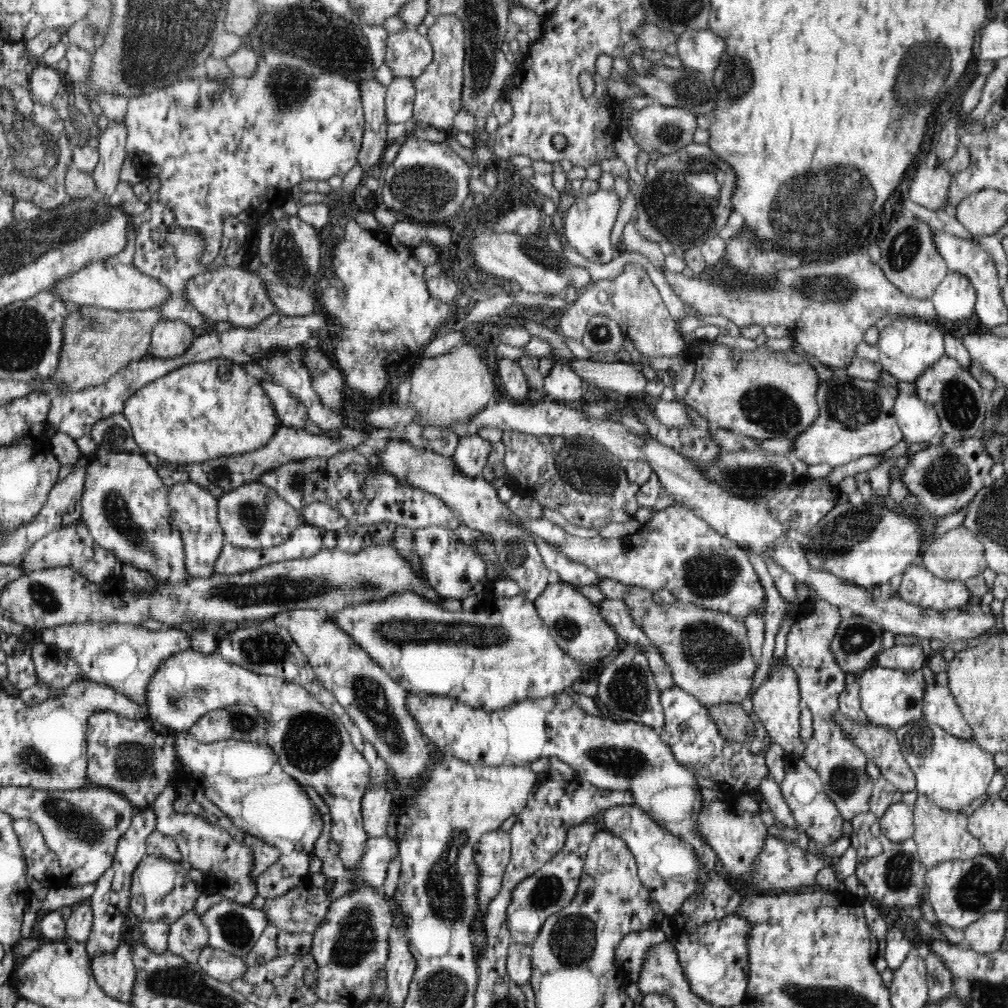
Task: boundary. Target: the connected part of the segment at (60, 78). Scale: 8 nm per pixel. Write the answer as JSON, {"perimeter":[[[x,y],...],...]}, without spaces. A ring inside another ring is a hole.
{"perimeter":[[[40,62],[29,79],[29,88],[33,98],[45,106],[50,106],[64,84],[67,82],[63,73],[58,72],[55,66],[44,65]]]}

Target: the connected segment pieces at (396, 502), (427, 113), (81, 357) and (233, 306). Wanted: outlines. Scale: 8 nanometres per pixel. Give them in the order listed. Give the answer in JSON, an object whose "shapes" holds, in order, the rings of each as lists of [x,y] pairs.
{"shapes":[[[[356,451],[340,452],[331,458],[306,458],[288,462],[278,469],[266,472],[256,481],[275,490],[290,506],[301,509],[310,503],[326,503],[338,509],[350,525],[393,522],[411,529],[442,526],[456,529],[462,525],[460,517],[438,497],[420,489],[398,485],[396,477],[380,472],[374,477],[369,472],[368,458]]],[[[456,16],[436,17],[436,23],[428,28],[426,36],[432,43],[434,58],[432,58],[430,66],[426,66],[427,70],[413,80],[416,88],[413,116],[416,122],[423,126],[434,126],[439,130],[448,131],[453,128],[452,122],[462,108],[461,93],[464,83],[463,64],[465,59],[464,24]]],[[[79,306],[77,312],[68,312],[64,320],[64,343],[56,371],[51,375],[52,380],[59,380],[59,392],[55,394],[71,393],[88,387],[104,384],[113,374],[132,361],[140,360],[150,355],[150,340],[152,328],[164,320],[162,306],[134,309],[132,311],[116,311],[106,308]]],[[[225,264],[204,268],[204,272],[186,281],[184,298],[205,318],[217,322],[230,322],[234,327],[250,328],[259,325],[277,310],[268,298],[260,277],[244,268],[233,268]]]]}

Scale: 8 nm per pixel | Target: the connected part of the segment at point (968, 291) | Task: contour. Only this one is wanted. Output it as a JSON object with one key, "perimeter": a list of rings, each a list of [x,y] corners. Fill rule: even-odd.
{"perimeter":[[[948,271],[931,299],[941,321],[964,320],[975,312],[976,293],[964,273]]]}

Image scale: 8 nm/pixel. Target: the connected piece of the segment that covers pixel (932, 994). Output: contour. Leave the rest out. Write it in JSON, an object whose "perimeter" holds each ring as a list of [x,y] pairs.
{"perimeter":[[[924,948],[924,959],[928,978],[928,1003],[935,1003],[952,995],[952,974],[944,962],[928,948]]]}

